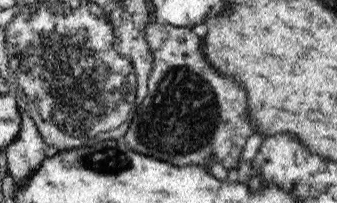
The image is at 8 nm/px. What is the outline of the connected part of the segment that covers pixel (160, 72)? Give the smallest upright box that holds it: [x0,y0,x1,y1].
[124,17,256,172]

